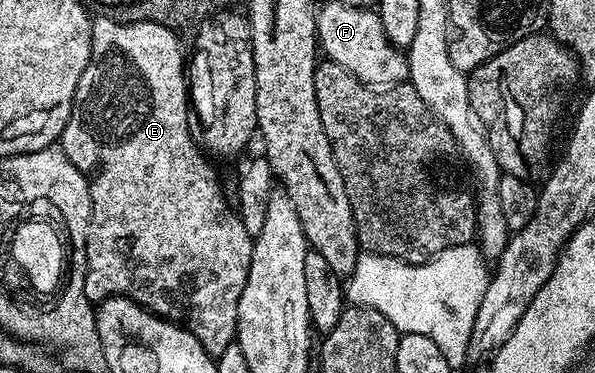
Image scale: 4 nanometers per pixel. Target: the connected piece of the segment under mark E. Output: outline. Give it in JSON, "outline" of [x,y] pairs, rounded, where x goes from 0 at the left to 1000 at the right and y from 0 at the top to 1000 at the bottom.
{"outline":[[[158,46],[153,161],[146,182],[139,182],[139,204],[133,204],[119,311],[106,343],[99,389],[103,405],[119,429],[119,440],[126,440],[126,450],[133,450],[133,461],[150,480],[156,582],[150,598],[150,635],[143,651],[146,665],[143,788],[151,810],[168,815],[178,799],[217,799],[222,810],[230,810],[245,831],[252,831],[266,853],[282,853],[284,861],[319,885],[338,914],[341,933],[351,949],[363,954],[393,925],[398,903],[402,794],[408,794],[408,761],[415,761],[415,729],[422,718],[427,630],[415,622],[403,571],[388,550],[387,534],[385,542],[378,534],[378,520],[365,491],[365,466],[358,458],[356,440],[343,424],[346,416],[333,373],[329,381],[323,354],[318,351],[318,252],[311,244],[311,145],[304,137],[304,113],[297,102],[303,102],[299,83],[284,80],[274,64],[250,59],[207,64],[173,46]]]}

